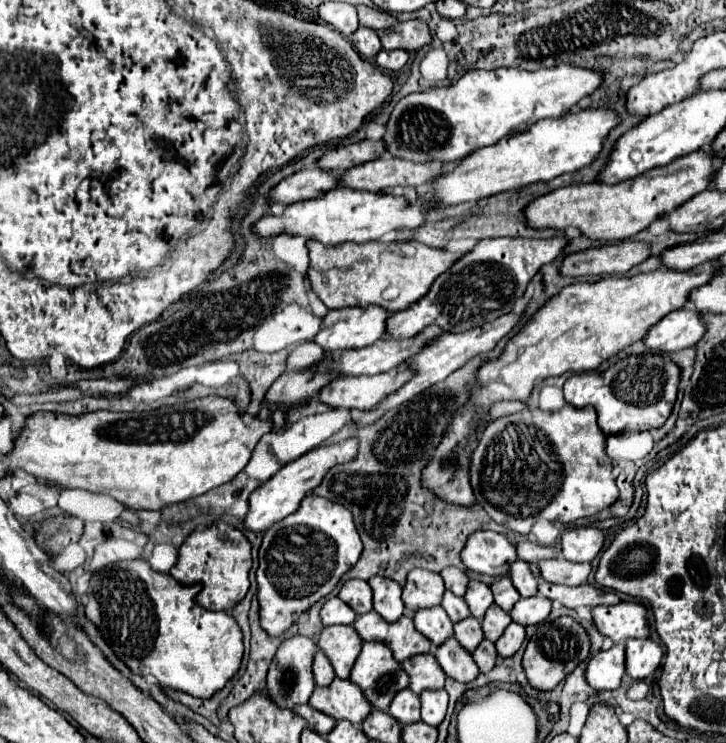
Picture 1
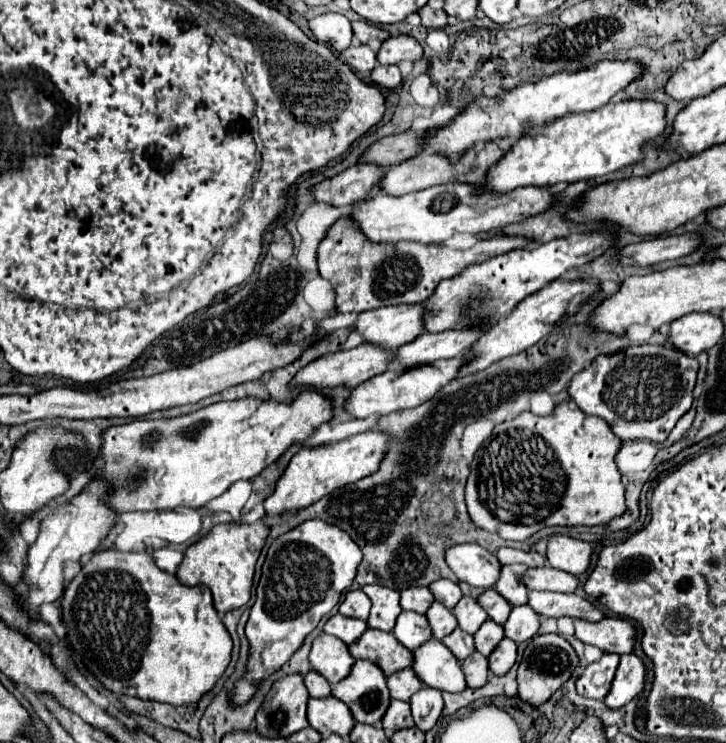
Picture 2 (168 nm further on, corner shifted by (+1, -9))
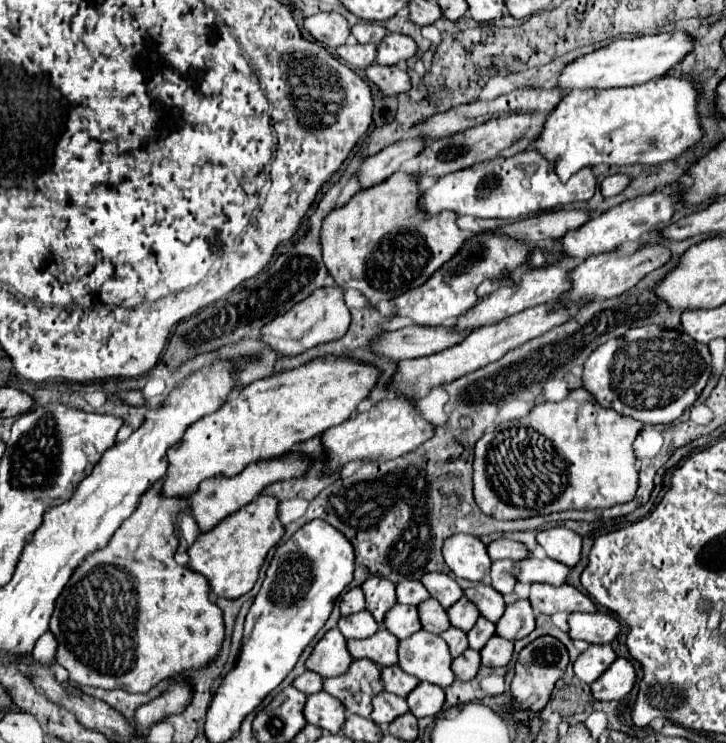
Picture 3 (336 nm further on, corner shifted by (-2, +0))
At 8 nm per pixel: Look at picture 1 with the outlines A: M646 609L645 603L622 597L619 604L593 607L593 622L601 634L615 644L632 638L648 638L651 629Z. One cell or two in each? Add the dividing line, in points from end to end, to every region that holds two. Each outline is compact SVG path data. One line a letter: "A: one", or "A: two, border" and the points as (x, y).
A: one

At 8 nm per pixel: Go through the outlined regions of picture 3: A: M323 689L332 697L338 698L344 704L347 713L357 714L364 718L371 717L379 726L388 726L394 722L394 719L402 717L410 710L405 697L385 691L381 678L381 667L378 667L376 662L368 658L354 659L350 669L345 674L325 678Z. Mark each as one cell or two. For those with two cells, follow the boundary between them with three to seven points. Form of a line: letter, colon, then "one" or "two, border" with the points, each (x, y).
A: two, border (384, 691), (371, 702), (371, 716)

